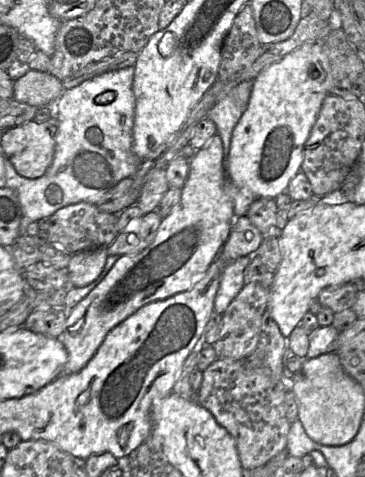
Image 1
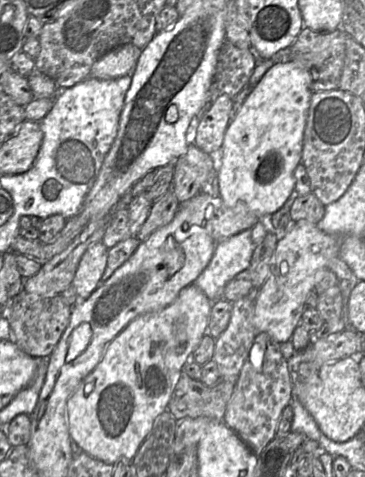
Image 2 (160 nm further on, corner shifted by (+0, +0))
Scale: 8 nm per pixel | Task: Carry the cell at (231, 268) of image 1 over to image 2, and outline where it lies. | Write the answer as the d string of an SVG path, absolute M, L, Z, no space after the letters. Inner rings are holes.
M246 229L216 243L212 259L194 282L211 303L222 298L224 288L232 278L249 268L255 246L251 239L251 229Z

